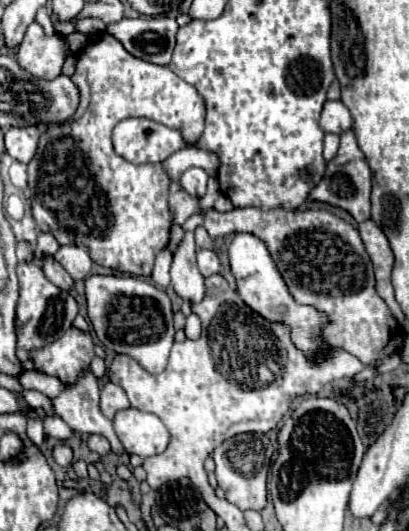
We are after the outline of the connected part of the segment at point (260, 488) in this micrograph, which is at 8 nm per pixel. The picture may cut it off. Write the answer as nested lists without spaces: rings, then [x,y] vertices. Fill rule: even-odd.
[[[244,433],[232,439],[226,439],[212,453],[216,463],[216,479],[224,489],[226,499],[234,503],[238,509],[254,509],[260,511],[266,505],[266,475],[270,469],[270,459],[274,455],[274,445],[268,441],[264,433]]]

